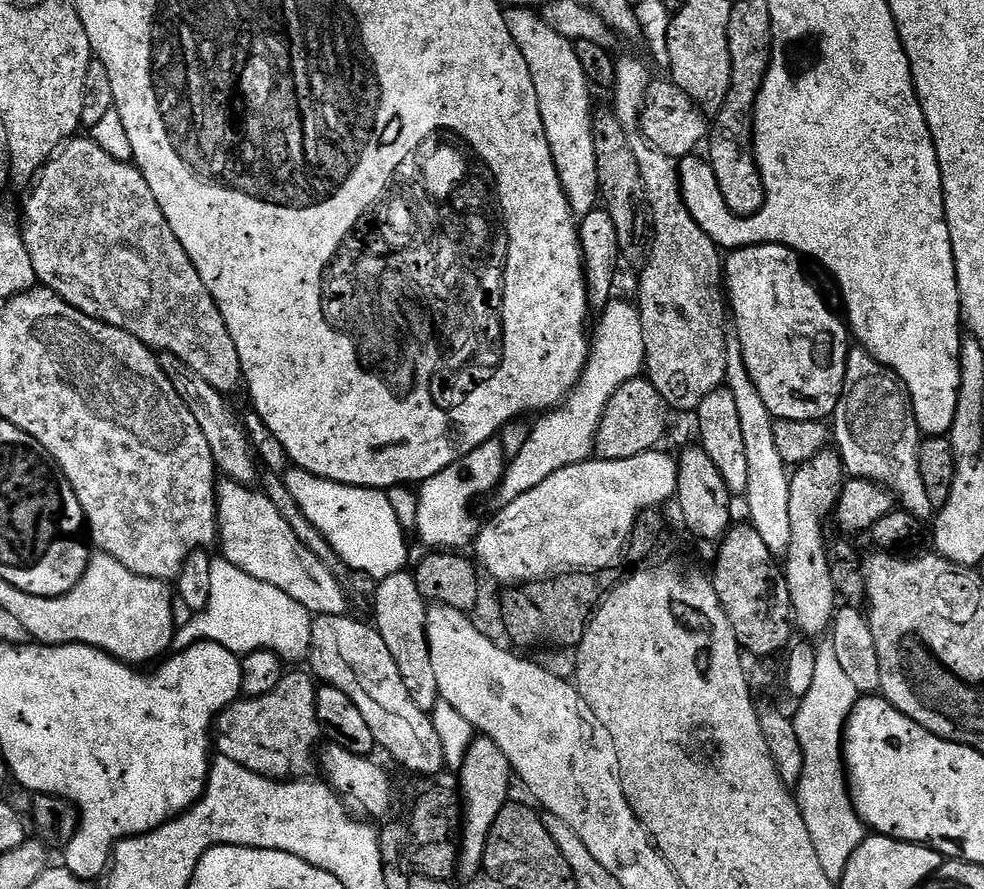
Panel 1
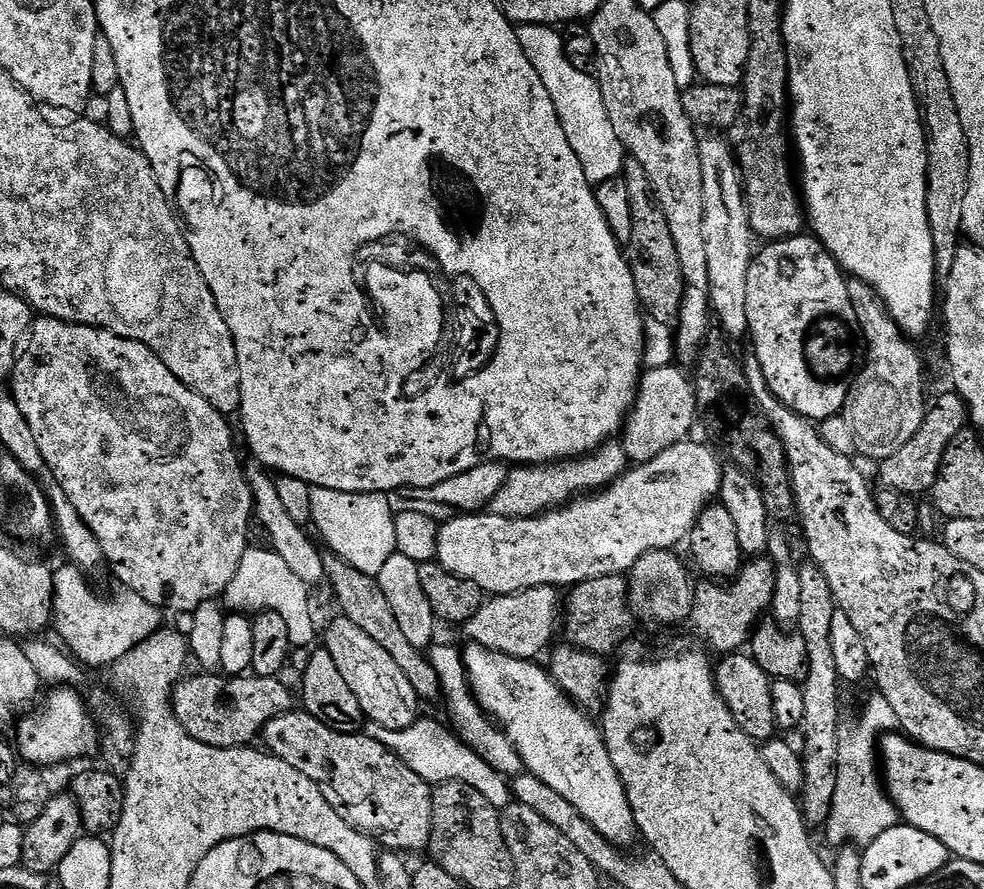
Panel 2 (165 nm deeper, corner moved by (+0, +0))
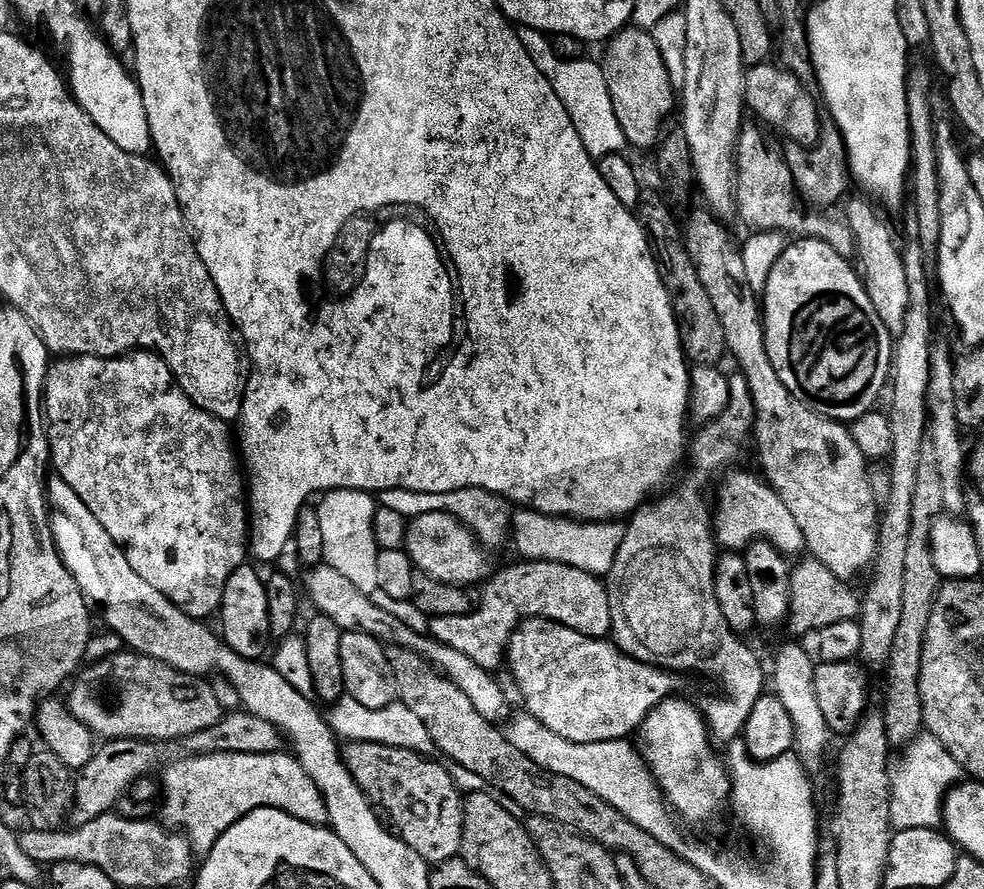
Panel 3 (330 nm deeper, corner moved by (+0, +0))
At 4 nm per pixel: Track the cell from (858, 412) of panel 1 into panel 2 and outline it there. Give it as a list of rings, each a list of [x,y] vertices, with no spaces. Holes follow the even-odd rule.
[[[848,280],[850,302],[854,302],[858,314],[858,326],[866,345],[866,363],[857,371],[848,391],[843,415],[854,430],[856,451],[868,460],[879,462],[898,454],[924,421],[924,360],[913,341],[905,337],[886,310],[882,298],[866,282]]]

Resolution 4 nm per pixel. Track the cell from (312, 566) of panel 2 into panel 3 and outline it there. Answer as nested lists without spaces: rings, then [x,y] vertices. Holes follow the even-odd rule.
[[[318,564],[309,567],[305,572],[308,573],[304,576],[304,584],[302,580],[303,591],[304,588],[308,591],[308,596],[312,599],[313,606],[316,607],[315,611],[321,616],[330,618],[330,622],[340,627],[341,633],[361,632],[374,637],[375,640],[387,642],[389,645],[405,648],[418,654],[428,661],[437,672],[442,672],[448,679],[453,680],[462,690],[462,694],[466,694],[466,698],[474,702],[474,710],[478,710],[482,718],[493,722],[504,722],[509,719],[508,696],[504,693],[503,686],[495,680],[497,677],[493,673],[478,666],[478,662],[470,662],[466,654],[461,654],[458,650],[451,649],[450,646],[442,646],[442,642],[432,639],[431,635],[415,632],[408,626],[402,626],[398,618],[394,618],[392,614],[385,614],[378,606],[374,606],[369,593],[358,590],[354,582],[342,578],[342,574],[338,574],[338,570],[334,570],[329,564]]]

